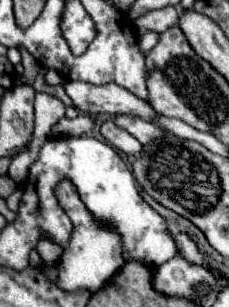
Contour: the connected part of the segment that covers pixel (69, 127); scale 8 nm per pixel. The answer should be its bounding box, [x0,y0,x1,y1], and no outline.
[51,116,93,136]

